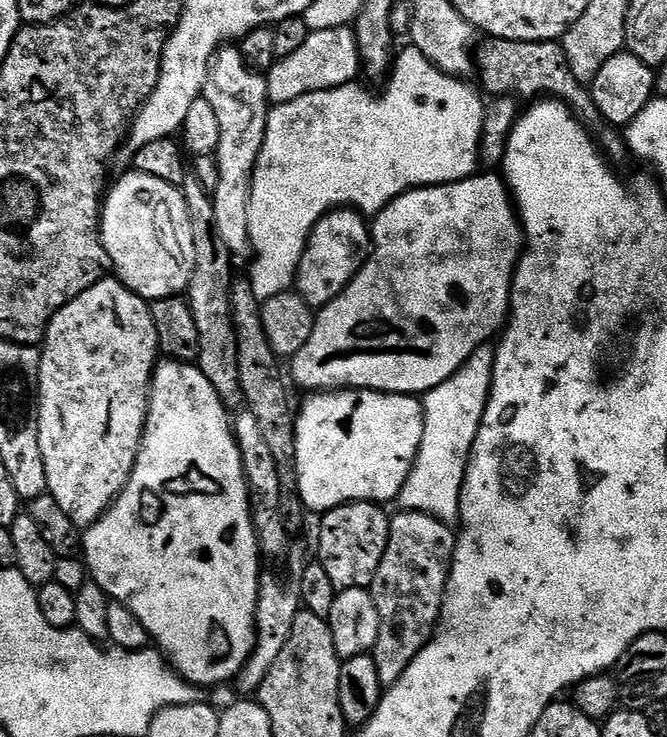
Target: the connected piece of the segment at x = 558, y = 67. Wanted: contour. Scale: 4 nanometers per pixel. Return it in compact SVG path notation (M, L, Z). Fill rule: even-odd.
M485 39L484 49L479 49L474 60L474 68L480 71L483 91L492 96L507 96L515 93L517 97L559 98L580 117L585 125L601 123L600 111L592 101L591 91L581 84L570 70L570 62L564 53L563 43L554 40L498 40Z

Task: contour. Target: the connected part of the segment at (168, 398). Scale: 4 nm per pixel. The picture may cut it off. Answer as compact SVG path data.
M164 358L157 363L152 373L152 393L148 395L148 421L144 427L144 437L134 462L134 470L128 479L128 485L120 491L119 498L113 502L104 517L94 522L82 536L82 559L88 569L89 577L107 594L109 601L126 606L142 626L146 626L149 641L154 642L159 651L166 654L173 668L180 677L195 684L197 688L215 689L215 684L235 681L256 645L256 603L260 589L260 560L262 553L256 531L252 525L250 502L248 501L248 483L242 470L242 454L236 445L236 434L229 409L218 398L214 386L206 374L195 363Z

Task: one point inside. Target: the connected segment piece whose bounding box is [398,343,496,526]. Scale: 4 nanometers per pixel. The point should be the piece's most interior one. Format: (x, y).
(453, 410)

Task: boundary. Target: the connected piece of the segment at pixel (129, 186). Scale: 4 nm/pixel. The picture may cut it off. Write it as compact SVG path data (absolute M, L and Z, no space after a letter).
M129 170L114 184L107 189L102 201L100 240L120 283L149 302L187 293L194 274L194 234L190 230L190 214L186 210L183 191L175 184L162 182L162 178L135 170Z

